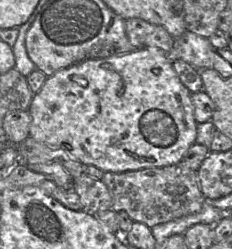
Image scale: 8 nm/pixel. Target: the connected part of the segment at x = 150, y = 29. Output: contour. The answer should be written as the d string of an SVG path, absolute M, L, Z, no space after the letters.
M140 18L125 19L125 32L135 48L156 48L170 55L174 38L160 25Z

